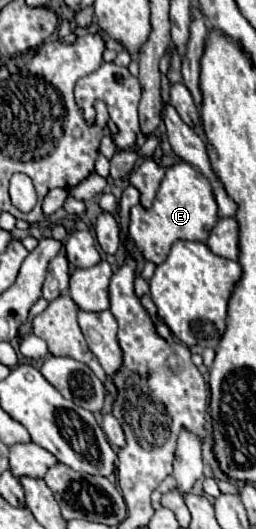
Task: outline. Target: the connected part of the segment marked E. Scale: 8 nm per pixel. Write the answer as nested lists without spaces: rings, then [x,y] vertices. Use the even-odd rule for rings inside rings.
[[[180,161],[174,167],[166,169],[166,175],[160,183],[152,209],[146,211],[142,205],[132,207],[130,235],[138,245],[140,255],[146,261],[162,263],[168,257],[174,241],[178,239],[206,241],[216,221],[218,221],[218,205],[208,179],[190,163]]]

